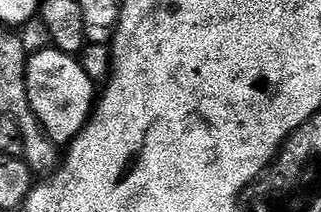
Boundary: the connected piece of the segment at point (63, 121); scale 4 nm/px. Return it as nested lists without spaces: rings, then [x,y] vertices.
[[[49,48],[31,55],[27,59],[24,75],[26,76],[26,88],[28,89],[28,103],[34,112],[34,116],[40,122],[41,128],[48,135],[48,141],[56,143],[57,147],[67,147],[82,132],[82,128],[88,123],[88,116],[94,109],[94,83],[90,76],[80,67],[79,61],[73,55],[64,54],[61,50]]]

